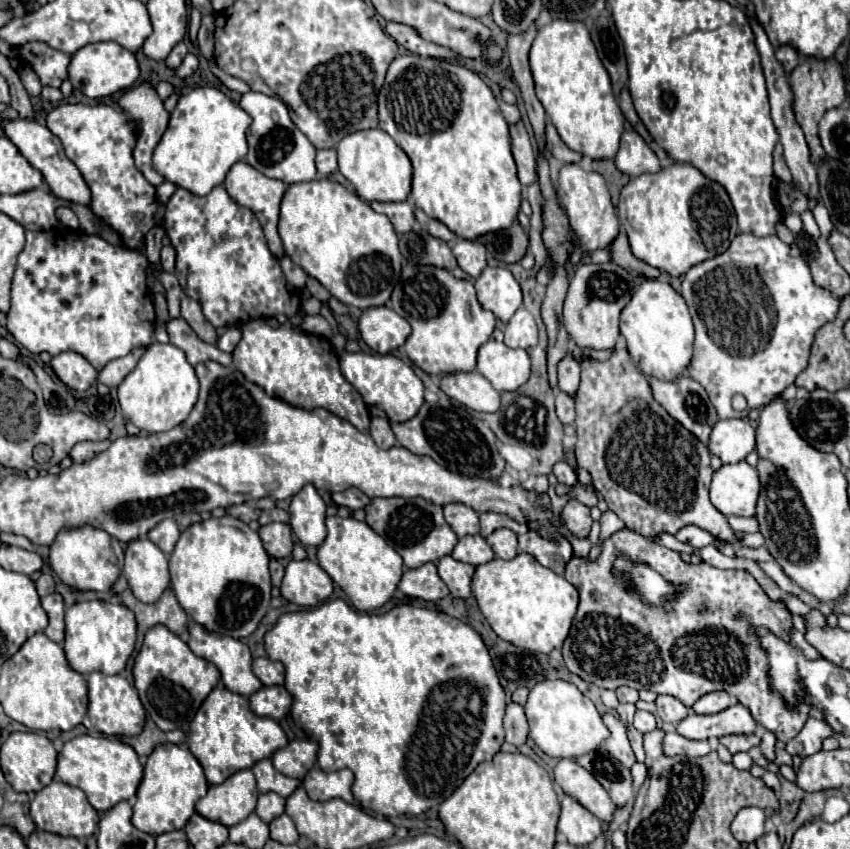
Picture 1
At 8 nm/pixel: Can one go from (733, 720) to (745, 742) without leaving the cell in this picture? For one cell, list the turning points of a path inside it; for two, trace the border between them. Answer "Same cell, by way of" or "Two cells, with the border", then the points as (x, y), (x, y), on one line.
Two cells, with the border (717, 741), (722, 736), (753, 734), (755, 732), (758, 732)

